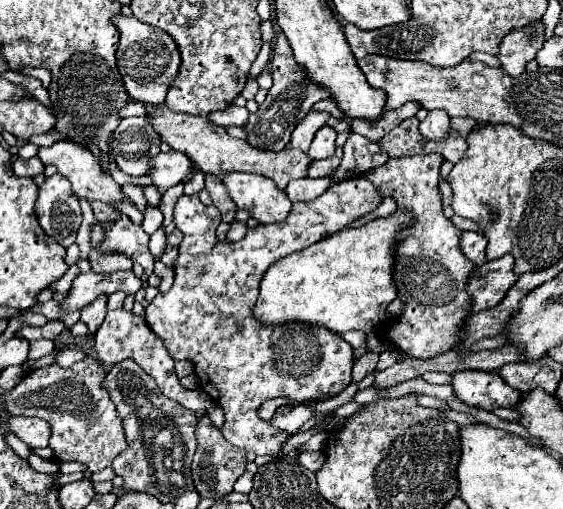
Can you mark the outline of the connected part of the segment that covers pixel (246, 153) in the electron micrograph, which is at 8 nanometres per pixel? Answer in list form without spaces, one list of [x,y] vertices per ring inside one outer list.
[[[149,107],[149,123],[157,129],[157,133],[163,137],[163,141],[185,153],[191,161],[195,161],[197,169],[203,173],[213,173],[219,175],[219,171],[245,171],[245,173],[257,173],[265,175],[275,181],[279,189],[285,189],[291,179],[307,177],[307,165],[311,159],[299,151],[299,149],[283,149],[279,153],[263,153],[259,149],[251,149],[245,141],[231,137],[225,127],[215,127],[209,125],[205,117],[195,117],[189,113],[173,113],[169,109],[153,109]]]

